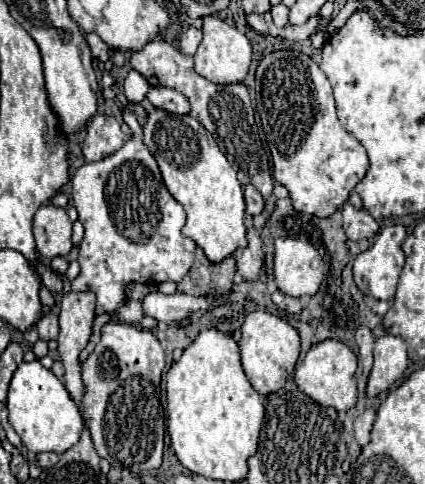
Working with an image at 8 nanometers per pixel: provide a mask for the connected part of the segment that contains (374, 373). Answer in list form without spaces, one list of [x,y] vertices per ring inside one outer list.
[[[383,334],[375,340],[375,364],[371,370],[371,376],[367,378],[365,394],[369,398],[377,396],[381,390],[389,390],[405,372],[409,358],[407,358],[407,346],[401,338]]]

